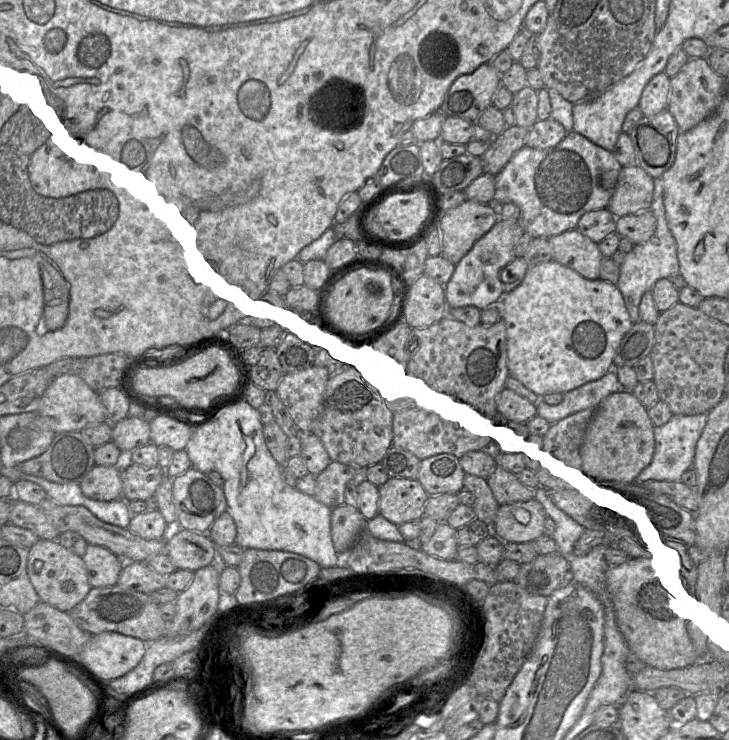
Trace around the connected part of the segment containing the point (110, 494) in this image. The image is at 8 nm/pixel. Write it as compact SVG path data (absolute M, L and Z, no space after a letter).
M95 465L80 482L83 494L93 500L122 498L122 472L116 466Z

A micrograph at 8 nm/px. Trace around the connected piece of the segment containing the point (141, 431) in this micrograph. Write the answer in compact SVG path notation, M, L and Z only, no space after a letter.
M126 417L112 425L112 440L122 452L131 452L150 442L150 424L140 418Z

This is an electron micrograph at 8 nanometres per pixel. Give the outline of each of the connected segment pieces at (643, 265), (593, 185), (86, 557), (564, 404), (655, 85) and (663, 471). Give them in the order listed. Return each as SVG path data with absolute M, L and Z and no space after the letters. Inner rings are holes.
M662 177L654 180L654 195L650 210L656 217L657 227L654 235L646 242L635 244L627 253L624 262L620 265L620 276L617 287L622 293L625 306L633 323L640 320L639 305L645 292L651 291L656 281L662 278L670 278L678 273L680 265L677 255L677 244L668 227L666 211L663 199Z
M570 131L554 147L538 149L524 145L519 149L503 169L495 176L495 194L493 202L497 204L514 203L520 209L519 223L521 231L533 238L558 235L576 229L581 216L589 211L608 208L615 189L606 189L600 184L602 170L621 171L613 151L609 151L576 131Z
M88 544L82 556L87 570L88 580L93 588L117 585L125 561L107 548Z
M612 369L603 377L564 393L563 400L558 405L549 405L540 399L535 405L537 415L550 424L554 424L581 410L597 408L600 402L610 394L625 390L618 380L615 369Z
M665 71L655 75L644 88L639 107L644 116L657 115L668 109L671 78Z
M708 414L673 415L664 425L654 427L655 450L650 464L633 481L641 487L647 481L679 482L681 476L693 467L696 444L706 425Z

